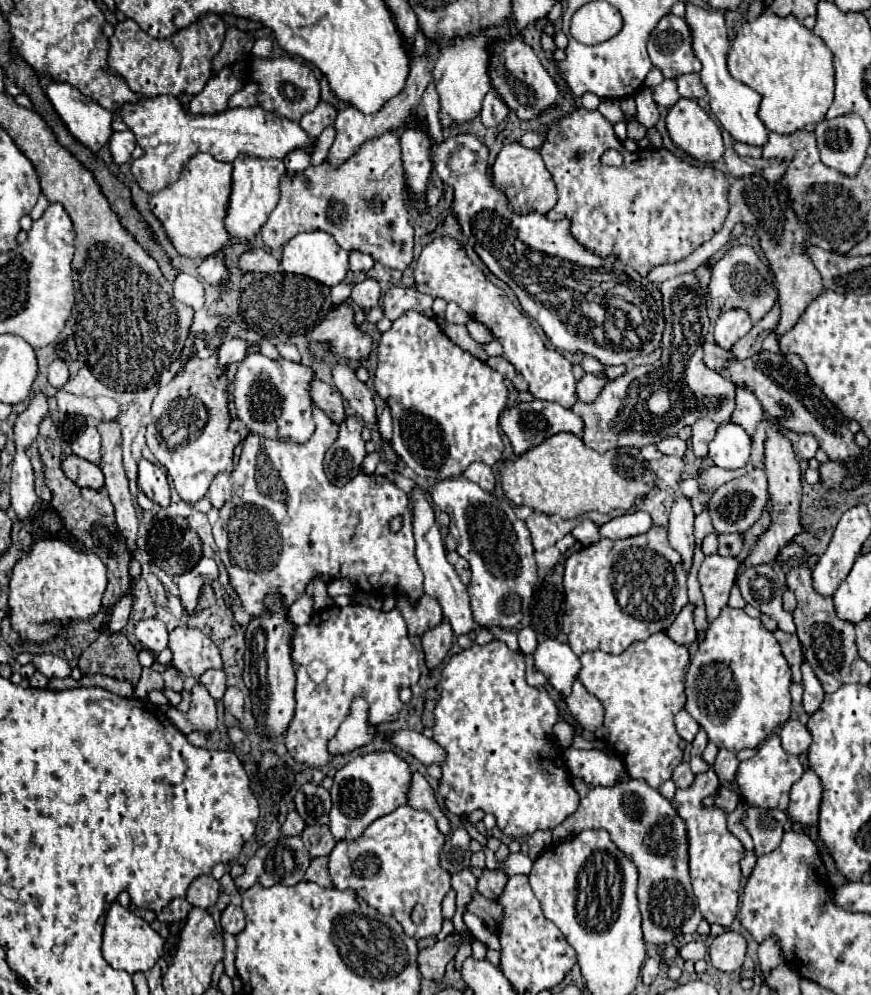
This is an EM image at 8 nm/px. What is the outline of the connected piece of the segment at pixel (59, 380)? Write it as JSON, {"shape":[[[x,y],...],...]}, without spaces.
{"shape":[[[61,358],[53,360],[51,366],[49,366],[49,384],[55,386],[55,388],[61,388],[67,382],[67,378],[69,378],[67,364]]]}

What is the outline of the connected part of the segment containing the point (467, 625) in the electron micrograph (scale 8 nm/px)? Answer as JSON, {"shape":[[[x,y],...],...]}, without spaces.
{"shape":[[[417,486],[411,494],[411,510],[413,510],[413,532],[415,532],[415,542],[417,542],[417,562],[419,562],[419,568],[423,570],[423,574],[425,574],[425,594],[435,598],[441,604],[443,616],[449,620],[455,636],[469,634],[469,632],[477,630],[479,626],[475,624],[475,620],[471,616],[471,608],[469,608],[467,586],[461,582],[455,568],[445,558],[447,550],[445,550],[443,540],[441,540],[439,528],[435,524],[433,508],[425,500],[425,492],[421,490],[421,486]]]}

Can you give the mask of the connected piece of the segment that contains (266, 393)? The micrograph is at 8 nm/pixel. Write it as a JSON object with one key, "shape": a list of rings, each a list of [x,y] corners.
{"shape":[[[261,352],[249,354],[235,378],[235,390],[233,390],[233,404],[237,416],[245,422],[249,432],[259,432],[261,436],[275,436],[281,440],[295,440],[303,442],[309,440],[311,432],[315,430],[315,424],[311,420],[311,396],[309,386],[313,380],[313,370],[295,364],[291,360],[269,360]]]}

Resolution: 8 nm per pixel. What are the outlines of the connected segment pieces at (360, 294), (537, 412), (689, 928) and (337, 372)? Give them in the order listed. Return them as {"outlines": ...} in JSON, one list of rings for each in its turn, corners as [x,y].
{"outlines":[[[[367,278],[367,280],[359,282],[359,284],[355,284],[353,292],[351,292],[351,300],[353,300],[353,304],[357,304],[363,310],[375,308],[379,304],[379,300],[381,300],[379,282],[373,280],[373,278]]],[[[531,400],[531,402],[519,402],[511,408],[505,408],[499,416],[499,426],[503,428],[503,432],[507,434],[511,446],[513,446],[513,454],[521,456],[525,454],[529,448],[539,446],[541,442],[545,442],[547,438],[559,434],[559,432],[571,432],[571,434],[579,434],[583,430],[583,422],[579,420],[579,416],[575,416],[571,410],[555,404],[555,402],[545,402],[545,400]]],[[[627,778],[625,782],[619,782],[611,788],[595,786],[587,792],[585,800],[579,802],[579,808],[565,818],[563,824],[553,828],[553,842],[563,842],[565,838],[575,836],[575,832],[581,830],[607,830],[611,836],[611,842],[637,866],[639,870],[639,884],[637,884],[637,900],[639,910],[643,916],[643,940],[655,946],[669,944],[677,932],[681,934],[693,934],[703,920],[697,900],[693,896],[689,872],[687,872],[687,830],[683,820],[679,820],[679,814],[675,812],[673,804],[663,798],[655,788],[651,788],[645,780]]],[[[337,364],[333,368],[333,380],[335,380],[335,386],[341,392],[341,396],[351,404],[351,408],[355,408],[355,412],[363,418],[363,422],[377,424],[373,396],[367,390],[367,386],[357,380],[355,372],[345,364]]]]}

